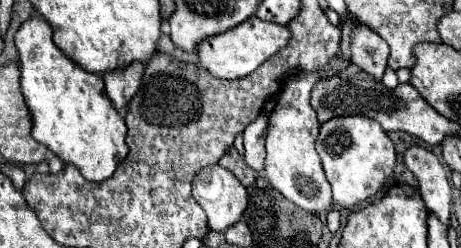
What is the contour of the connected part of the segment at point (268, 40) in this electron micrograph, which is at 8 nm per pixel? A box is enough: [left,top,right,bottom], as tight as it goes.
[197,16,291,80]

